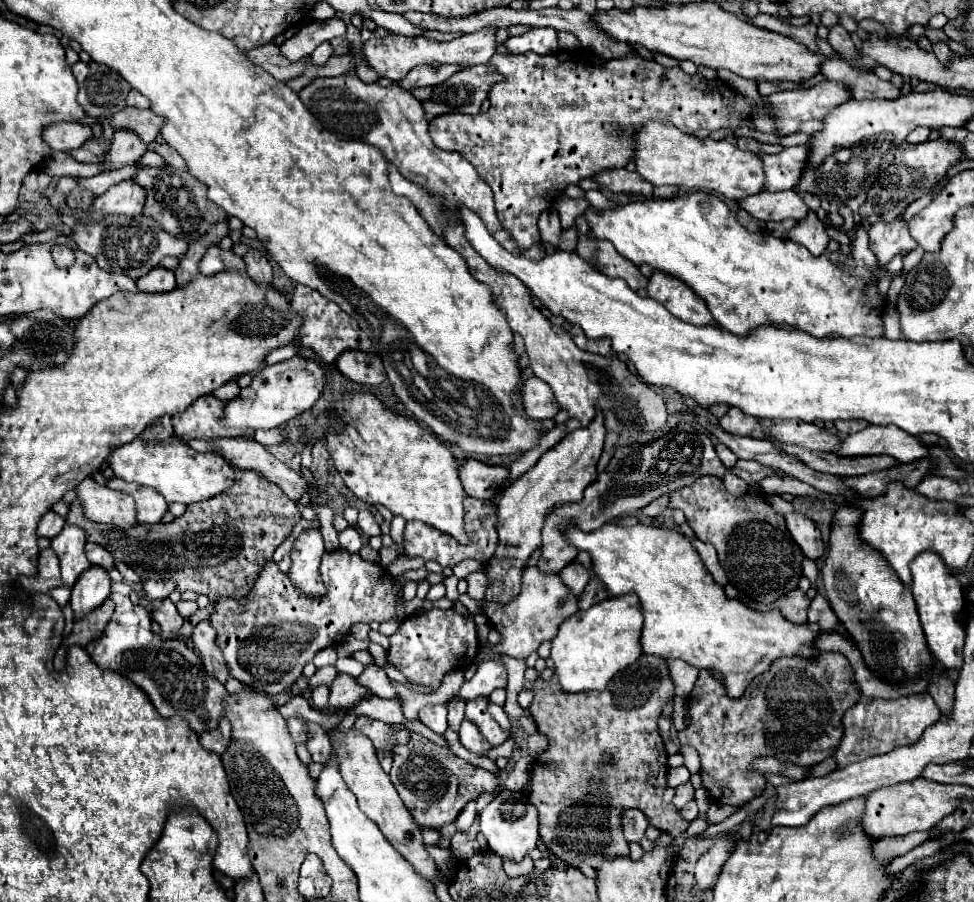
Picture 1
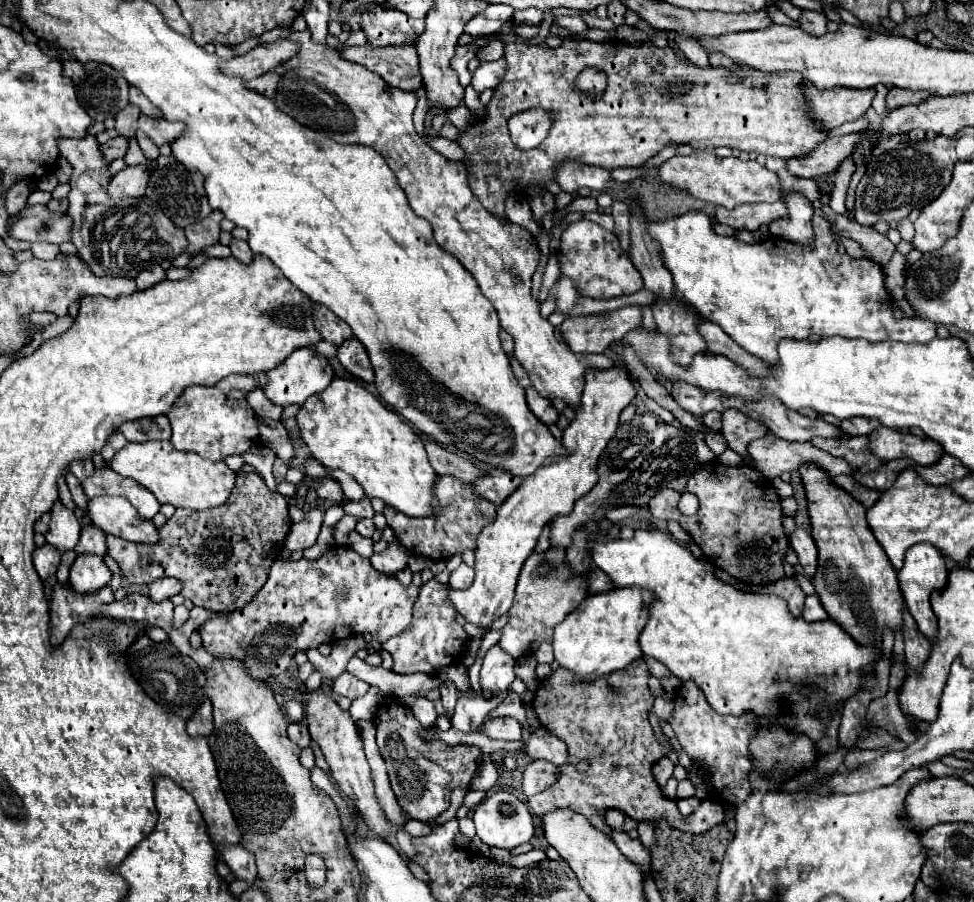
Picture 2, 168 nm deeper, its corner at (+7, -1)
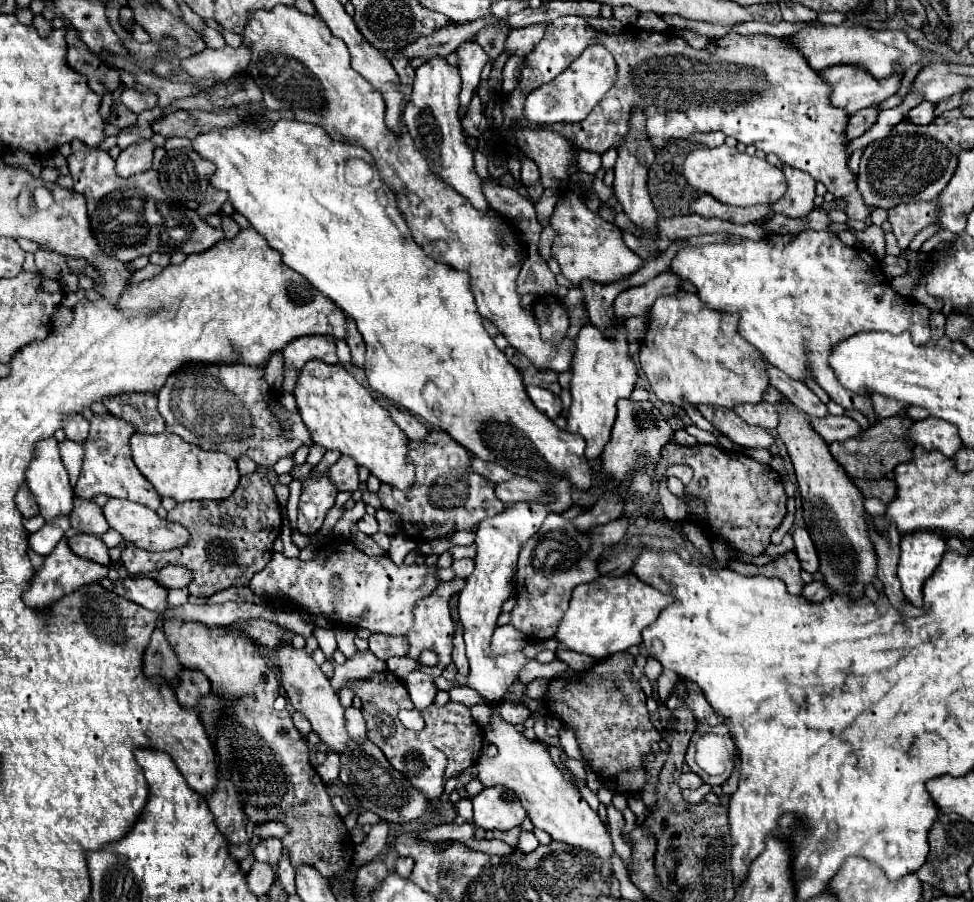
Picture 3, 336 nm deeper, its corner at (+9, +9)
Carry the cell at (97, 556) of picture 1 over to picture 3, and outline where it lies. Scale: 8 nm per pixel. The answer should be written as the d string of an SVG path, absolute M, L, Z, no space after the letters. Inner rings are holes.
M74 499L74 511L70 513L70 525L78 531L78 533L88 533L88 535L104 535L110 525L106 523L102 509L92 503L92 501L82 501L82 499Z

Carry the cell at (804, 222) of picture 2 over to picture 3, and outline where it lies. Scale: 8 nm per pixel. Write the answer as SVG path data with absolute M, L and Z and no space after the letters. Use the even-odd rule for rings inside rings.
M784 165L784 175L788 181L788 191L784 193L782 199L778 199L772 209L778 214L792 217L792 219L800 219L804 215L808 215L814 209L814 185L816 181L806 175L804 171L798 171L790 165Z

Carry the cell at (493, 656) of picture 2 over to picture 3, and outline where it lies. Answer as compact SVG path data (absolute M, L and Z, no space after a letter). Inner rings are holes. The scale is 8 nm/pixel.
M498 627L492 635L490 649L494 655L504 655L504 653L514 653L526 645L526 637L520 631L514 631L514 627Z

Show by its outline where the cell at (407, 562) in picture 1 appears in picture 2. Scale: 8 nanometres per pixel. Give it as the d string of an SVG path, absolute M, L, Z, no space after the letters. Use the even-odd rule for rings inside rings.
M392 541L382 553L374 553L370 557L370 563L376 571L386 573L386 575L394 575L396 571L404 569L408 565L408 549L404 549L398 541Z

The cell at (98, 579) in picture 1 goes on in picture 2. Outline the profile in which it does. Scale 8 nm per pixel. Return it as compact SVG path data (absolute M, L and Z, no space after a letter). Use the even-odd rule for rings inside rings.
M78 555L70 567L70 585L78 593L90 593L110 583L110 569L104 563L104 557L96 555Z

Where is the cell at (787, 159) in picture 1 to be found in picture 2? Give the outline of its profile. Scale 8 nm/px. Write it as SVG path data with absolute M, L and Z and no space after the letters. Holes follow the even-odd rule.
M850 133L844 137L830 137L822 145L818 145L810 155L788 159L786 167L792 175L798 177L820 177L824 173L832 173L832 169L838 169L840 163L852 153L852 145L856 145L856 137L860 133Z

